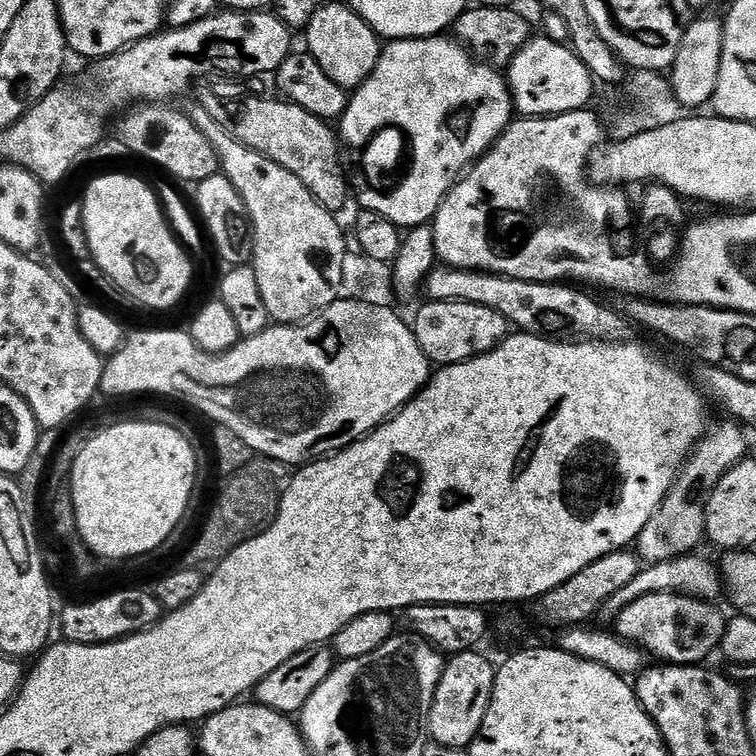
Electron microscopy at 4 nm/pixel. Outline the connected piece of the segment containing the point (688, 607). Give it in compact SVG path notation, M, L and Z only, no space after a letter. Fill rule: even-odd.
M651 592L626 606L616 615L616 635L657 656L657 661L668 664L700 666L712 651L724 642L726 616L716 609L715 603L683 596L681 592Z

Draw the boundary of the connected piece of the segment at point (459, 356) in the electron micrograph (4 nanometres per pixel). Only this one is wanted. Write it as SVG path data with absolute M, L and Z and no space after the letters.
M428 300L416 312L410 327L418 338L418 346L433 365L461 364L494 350L510 335L510 325L498 310L474 306L470 302L438 302Z

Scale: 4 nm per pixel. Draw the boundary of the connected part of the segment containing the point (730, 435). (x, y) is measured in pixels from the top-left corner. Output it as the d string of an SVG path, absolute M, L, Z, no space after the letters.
M713 423L704 433L704 437L697 442L685 460L684 467L680 469L680 474L666 494L662 506L658 506L654 518L646 522L638 541L638 555L641 561L658 564L695 553L699 549L696 547L699 546L700 539L703 541L706 536L704 529L706 510L711 495L714 494L723 476L749 455L747 436L749 433L739 423L727 423Z

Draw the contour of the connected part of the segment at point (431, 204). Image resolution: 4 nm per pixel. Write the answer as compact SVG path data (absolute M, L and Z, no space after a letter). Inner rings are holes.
M447 35L439 36L423 36L421 40L393 40L383 45L380 57L378 58L378 66L374 66L372 76L366 78L366 82L361 88L355 89L351 93L348 101L348 108L343 116L338 120L338 136L346 145L349 144L356 152L364 152L360 156L360 168L364 173L361 176L351 177L350 184L354 192L360 195L360 208L368 209L384 215L390 223L394 224L400 230L409 228L419 228L427 225L429 221L436 215L436 211L440 208L440 203L446 198L446 194L452 189L452 185L460 179L462 173L471 168L485 152L491 149L496 139L508 129L508 125L514 119L514 109L512 106L512 91L508 88L508 81L495 67L487 63L483 63L476 58L464 46L455 39ZM393 124L396 128L401 128L408 135L408 140L368 140L375 132L380 132L383 128L388 128Z

